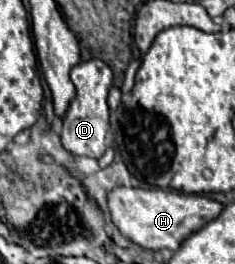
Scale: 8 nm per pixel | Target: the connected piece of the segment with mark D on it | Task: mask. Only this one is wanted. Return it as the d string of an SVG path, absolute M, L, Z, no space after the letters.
M93 58L87 62L79 62L71 70L71 80L77 88L77 96L69 104L69 110L63 118L63 130L61 130L61 142L65 150L69 150L75 156L89 156L89 158L101 158L107 150L105 136L109 130L109 106L107 106L107 94L113 82L111 68Z

